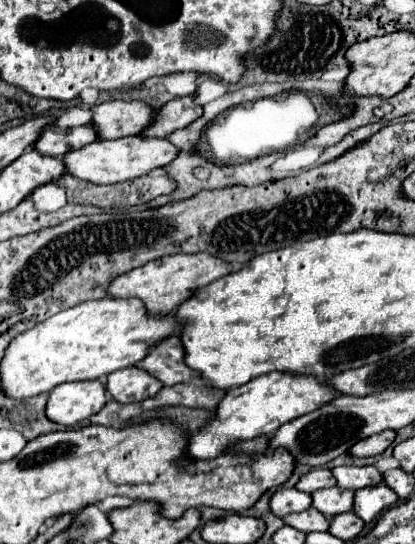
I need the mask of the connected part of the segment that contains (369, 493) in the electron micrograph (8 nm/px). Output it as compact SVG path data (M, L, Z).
M380 484L380 486L370 486L370 488L356 490L352 512L354 512L362 522L370 524L370 522L376 520L386 508L394 506L396 502L398 502L398 496L394 496L394 492L390 492L390 488L386 488L384 484Z

